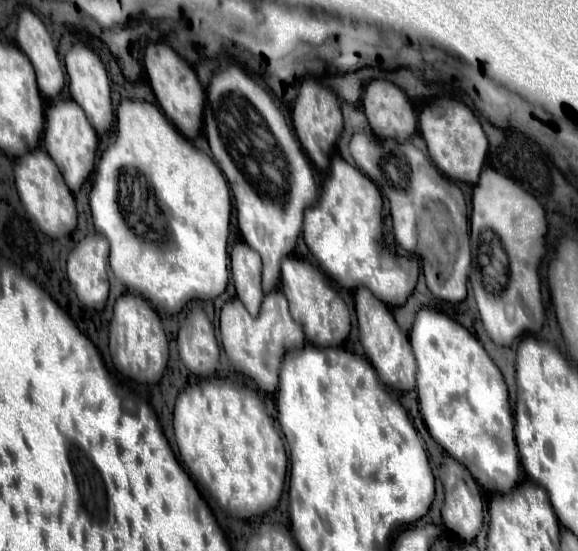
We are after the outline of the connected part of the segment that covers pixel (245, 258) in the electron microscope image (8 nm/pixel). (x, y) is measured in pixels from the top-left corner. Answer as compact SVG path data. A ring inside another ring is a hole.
M244 242L234 244L230 252L230 266L232 278L236 286L236 296L242 300L246 310L256 316L262 302L262 286L260 286L260 268L262 262L256 250L250 250Z

